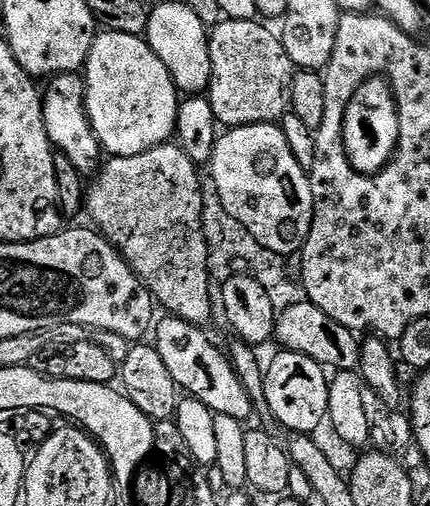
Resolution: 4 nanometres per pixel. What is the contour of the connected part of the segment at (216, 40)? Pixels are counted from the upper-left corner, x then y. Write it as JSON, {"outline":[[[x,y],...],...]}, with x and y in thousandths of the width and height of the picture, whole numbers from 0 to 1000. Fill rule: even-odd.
{"outline":[[[523,36],[491,55],[484,95],[491,160],[479,182],[502,241],[519,253],[649,241],[672,221],[674,176],[688,134],[653,71],[595,38]]]}

